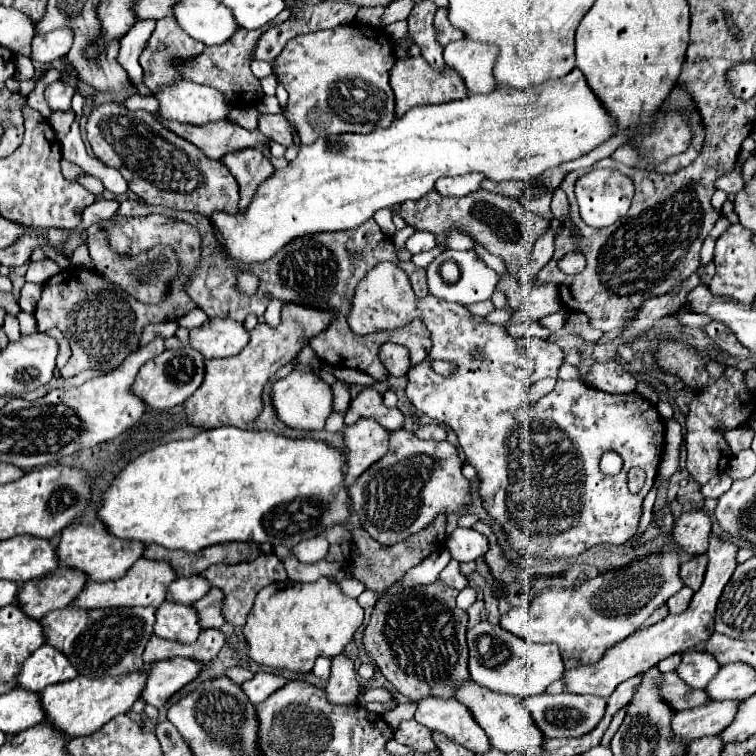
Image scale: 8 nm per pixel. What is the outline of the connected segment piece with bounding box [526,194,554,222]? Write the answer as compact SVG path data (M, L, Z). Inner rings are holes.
M543 194L541 198L531 199L526 207L541 217L544 217L550 222L554 219L554 215L551 211L550 204L551 204L551 194Z

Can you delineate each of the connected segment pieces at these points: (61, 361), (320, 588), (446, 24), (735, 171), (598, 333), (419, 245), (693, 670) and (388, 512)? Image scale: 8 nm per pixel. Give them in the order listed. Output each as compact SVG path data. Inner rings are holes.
M57 328L49 330L47 334L53 334L53 338L57 338L59 346L61 346L61 354L59 354L59 358L57 358L57 368L63 368L63 366L67 364L67 360L71 358L71 348L69 348L69 342L67 342L67 338L65 338L65 336L63 336Z
M329 578L299 584L287 580L285 586L267 586L255 598L253 610L243 626L247 656L263 666L307 674L315 658L333 658L345 650L353 634L363 624L363 608L355 598L347 598Z
M439 8L434 16L434 28L437 33L437 42L441 46L447 46L449 42L455 42L455 40L461 40L465 38L465 34L457 28L451 26L451 22L447 20L447 8Z
M738 156L731 172L727 172L727 174L719 177L715 183L715 188L723 190L727 194L737 194L737 190L741 190L743 184L745 184L741 168L743 168L743 156Z
M571 312L570 318L563 328L572 335L579 335L586 342L596 343L602 335L603 331L595 328L590 324L585 314L581 312Z
M415 232L415 234L407 240L407 250L409 250L411 254L419 254L419 252L431 250L435 244L437 244L435 234L431 234L431 232Z
M703 650L699 652L685 652L681 658L681 664L677 666L677 676L691 688L691 690L705 690L713 674L717 674L721 666L709 658Z
M409 430L389 432L389 450L355 484L349 486L349 498L363 528L383 546L393 546L425 528L439 512L459 512L471 502L469 480L461 474L461 458L449 442L425 442Z

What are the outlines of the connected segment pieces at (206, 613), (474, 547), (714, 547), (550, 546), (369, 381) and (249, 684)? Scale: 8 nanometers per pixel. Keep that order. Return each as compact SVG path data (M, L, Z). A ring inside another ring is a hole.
M211 588L201 600L197 600L193 604L195 612L199 614L201 630L221 628L225 624L225 618L221 614L221 606L223 606L223 592L219 588Z
M455 528L445 541L445 548L457 562L473 562L487 552L487 538L473 528Z
M709 536L709 564L707 564L707 572L705 572L705 580L699 592L695 592L689 608L683 614L677 616L667 616L665 620L649 626L649 628L639 628L635 630L631 636L627 636L625 640L609 646L605 650L605 654L601 656L599 662L593 664L581 664L575 666L571 670L565 670L563 682L565 682L565 692L569 694L593 694L593 696L601 696L601 698L609 698L613 694L613 690L629 680L631 676L643 674L645 670L649 670L651 666L655 666L659 660L671 656L671 654L683 654L687 648L693 646L701 646L711 634L713 634L713 626L715 626L715 608L717 608L717 600L725 588L725 584L729 582L731 574L737 568L737 550L739 546L727 540L721 540L717 536Z
M367 272L365 278L359 282L357 290L355 290L355 296L351 300L351 312L347 314L347 322L349 322L349 328L355 332L355 334L373 334L377 330L395 330L395 328L403 327L409 324L415 318L419 318L431 332L431 340L433 340L433 352L429 352L429 358L423 360L421 364L413 366L407 374L409 378L409 384L407 384L407 398L411 400L411 404L427 414L431 420L439 422L439 424L445 424L447 428L451 428L457 438L459 438L459 444L465 452L465 458L467 462L477 470L477 476L479 476L479 496L483 500L483 508L487 510L487 514L503 528L505 536L507 536L507 542L511 544L511 548L519 554L519 556L525 556L525 554L531 554L531 556L537 556L537 558L543 558L543 560L557 560L557 558L571 558L571 556L579 556L581 552L585 552L587 548L595 546L595 544L615 544L615 546L621 546L625 544L635 532L637 532L637 524L639 524L639 518L641 518L641 504L643 504L643 498L647 496L647 492L651 490L653 486L653 480L657 476L657 466L661 462L661 454L663 454L663 444L665 444L665 422L661 418L661 414L657 412L655 404L651 404L647 398L639 396L637 392L631 392L631 394L607 394L607 392L601 392L601 390L595 390L591 386L587 386L585 382L581 380L559 380L557 378L557 372L559 372L559 366L561 366L561 358L563 358L563 352L557 344L553 342L547 342L547 340L541 340L541 338L529 338L529 346L523 346L525 342L523 340L517 340L517 338L511 338L507 336L505 328L503 326L491 326L487 324L481 316L473 316L467 308L463 308L461 304L455 304L455 302L445 302L445 300L439 300L439 298L433 298L431 294L423 300L419 298L405 298L405 306L401 310L391 310L393 314L389 316L389 310L387 310L387 316L375 316L375 272ZM431 360L453 360L459 368L455 374L451 376L439 376L437 372L433 372L431 368ZM541 378L557 378L557 384L555 384L555 390L547 396L543 396L539 402L529 402L529 388L533 382L541 380ZM605 452L617 452L623 460L623 468L617 476L609 476L609 474L603 474L599 470L599 460ZM633 466L639 466L647 472L647 480L645 480L645 486L639 494L631 494L627 490L627 484L625 484L625 476L629 472L629 468Z
M333 367L333 374L338 380L349 385L359 384L368 387L376 383L371 376L356 369Z
M259 672L255 674L251 680L241 684L241 690L247 694L247 698L253 704L259 704L263 700L267 700L275 690L279 690L281 686L285 686L287 680L275 674L267 674L267 672Z

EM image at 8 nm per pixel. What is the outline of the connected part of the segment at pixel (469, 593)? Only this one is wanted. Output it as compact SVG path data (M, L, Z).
M467 586L465 590L459 592L459 596L457 596L457 606L461 606L463 610L467 610L475 600L477 600L477 592L475 592L475 588Z

